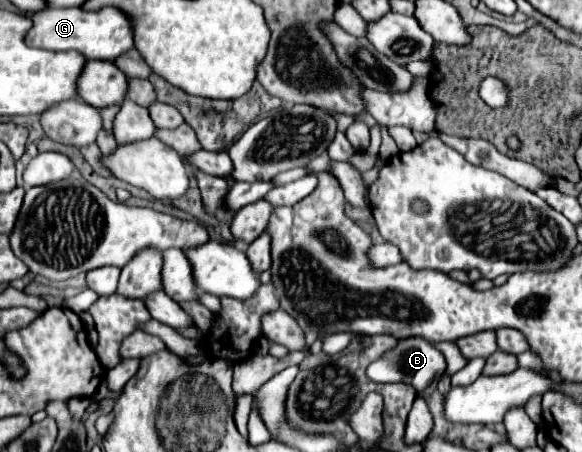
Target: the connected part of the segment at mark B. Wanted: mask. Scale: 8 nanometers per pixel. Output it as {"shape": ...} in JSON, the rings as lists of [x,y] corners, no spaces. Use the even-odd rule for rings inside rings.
{"shape":[[[411,336],[411,338],[401,338],[395,348],[391,348],[381,358],[371,362],[367,368],[367,376],[373,382],[405,382],[413,386],[417,394],[421,394],[431,384],[431,380],[435,376],[441,376],[445,370],[447,370],[445,356],[429,340],[421,336]]]}

